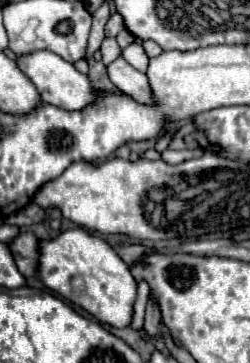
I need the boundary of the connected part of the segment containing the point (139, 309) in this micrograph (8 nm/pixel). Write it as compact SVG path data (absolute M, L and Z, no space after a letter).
M141 281L138 284L137 297L134 303L134 313L132 317L132 324L129 326L132 329L142 329L144 326L145 309L149 299L150 291L148 291L148 285L145 281Z

